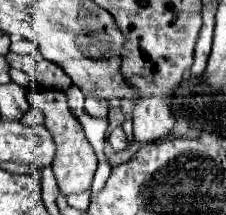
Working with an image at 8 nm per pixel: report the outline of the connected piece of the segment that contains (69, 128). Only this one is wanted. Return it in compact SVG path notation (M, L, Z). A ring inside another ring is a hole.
M28 91L28 101L32 107L40 109L46 117L46 129L52 133L54 143L56 143L56 157L52 163L52 171L54 177L58 181L58 189L62 195L72 195L72 193L82 193L90 189L94 171L96 171L96 153L92 149L92 145L88 143L88 139L84 137L82 125L80 121L72 115L68 103L66 103L66 95L62 91Z

